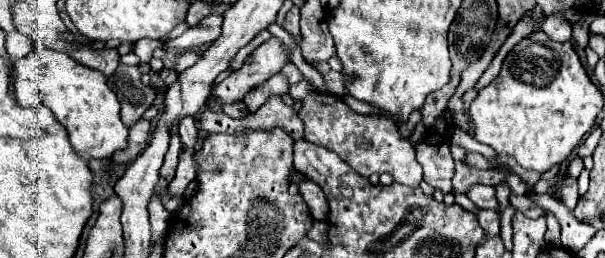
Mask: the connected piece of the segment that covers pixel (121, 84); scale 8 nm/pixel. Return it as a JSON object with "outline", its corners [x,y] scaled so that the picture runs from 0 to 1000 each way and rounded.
{"outline":[[[197,252],[177,314],[200,399],[200,453],[210,453],[210,492],[220,492],[250,415],[256,353],[233,322],[230,260]]]}

